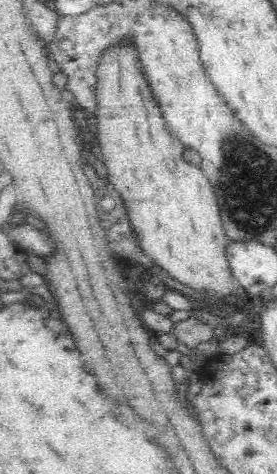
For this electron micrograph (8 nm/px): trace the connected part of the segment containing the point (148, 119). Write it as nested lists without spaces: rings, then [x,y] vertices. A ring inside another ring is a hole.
[[[128,40],[120,45],[108,46],[100,55],[95,71],[96,107],[92,125],[96,131],[95,139],[98,140],[94,149],[108,170],[107,179],[126,206],[130,227],[138,240],[138,246],[150,256],[150,260],[166,270],[170,277],[194,290],[208,290],[218,295],[218,298],[233,300],[238,284],[231,274],[227,260],[229,239],[223,228],[214,187],[198,165],[192,165],[183,159],[182,153],[186,147],[178,143],[178,138],[174,139],[174,134],[162,118],[162,110],[151,92],[139,60],[140,55],[135,50],[135,44]]]

